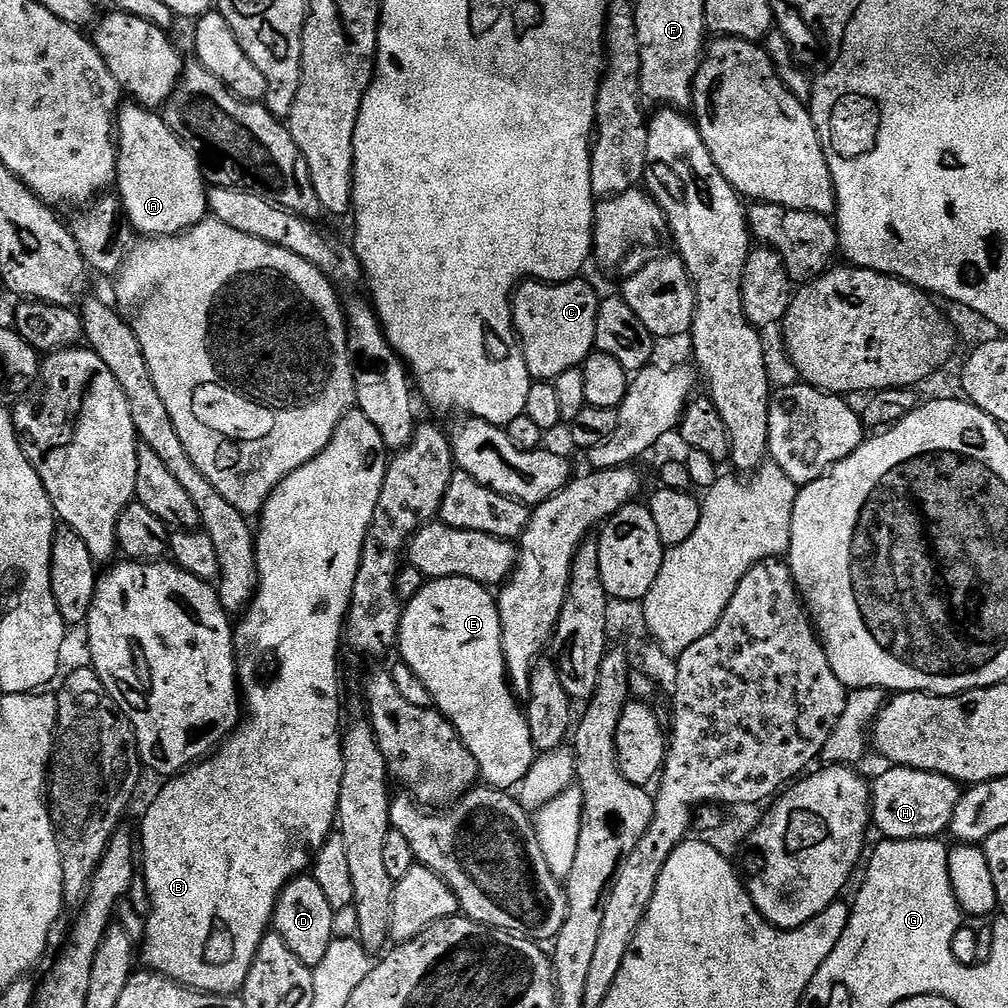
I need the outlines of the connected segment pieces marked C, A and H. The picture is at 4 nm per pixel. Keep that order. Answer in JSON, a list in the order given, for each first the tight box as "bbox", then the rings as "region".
[{"bbox":[512,278,600,382],"region":[[[584,278],[563,282],[524,282],[517,287],[512,299],[512,322],[526,358],[528,373],[536,382],[555,382],[566,370],[580,368],[596,346],[596,319],[600,300]]]},{"bbox":[115,102,209,237],"region":[[[135,102],[125,103],[116,118],[115,135],[118,137],[115,182],[115,187],[120,188],[118,199],[127,223],[141,237],[178,236],[206,219],[209,215],[209,185],[204,184],[203,170],[205,169],[202,167],[202,161],[187,144],[176,137],[176,132],[170,130],[170,126],[164,121],[159,111],[143,107]]]},{"bbox":[870,766,962,840],"region":[[[899,766],[885,767],[885,772],[870,784],[870,820],[889,840],[931,840],[947,833],[952,826],[954,810],[962,795],[957,781],[933,772]]]}]

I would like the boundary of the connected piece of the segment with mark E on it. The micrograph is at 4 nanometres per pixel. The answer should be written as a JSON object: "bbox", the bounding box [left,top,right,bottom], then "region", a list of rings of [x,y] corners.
{"bbox":[398,578,538,790],"region":[[[442,578],[441,580],[428,580],[422,590],[418,590],[418,594],[413,600],[407,601],[403,605],[402,615],[400,618],[400,639],[398,641],[399,659],[406,666],[410,666],[410,670],[414,670],[414,674],[418,674],[418,678],[422,678],[422,686],[426,686],[426,690],[430,690],[430,698],[436,711],[443,714],[452,729],[460,735],[460,740],[470,750],[470,754],[474,754],[474,762],[478,762],[480,767],[480,775],[485,785],[491,786],[497,790],[512,790],[520,785],[526,778],[526,774],[530,770],[530,766],[536,761],[538,751],[534,742],[531,740],[530,726],[527,724],[527,718],[522,711],[521,705],[518,703],[517,697],[512,691],[512,686],[508,678],[508,668],[504,665],[504,651],[502,650],[502,626],[500,625],[500,609],[498,600],[495,595],[492,596],[487,587],[473,580],[466,578]]]}

